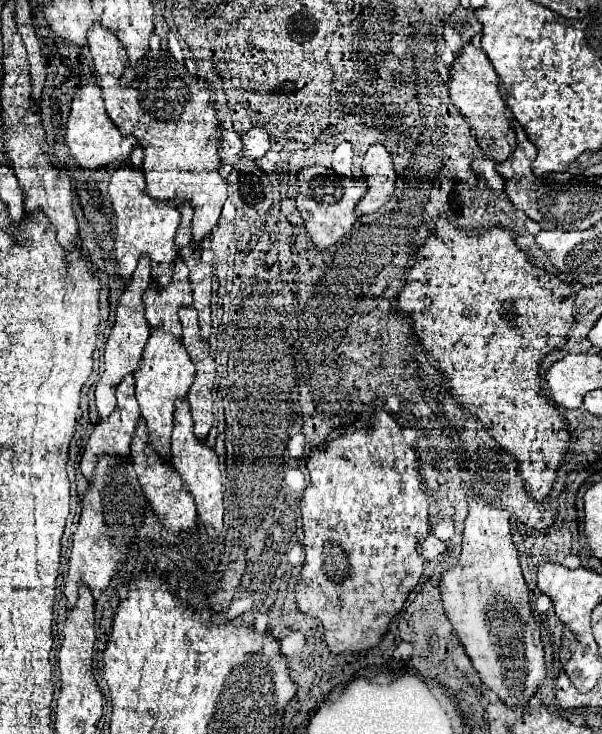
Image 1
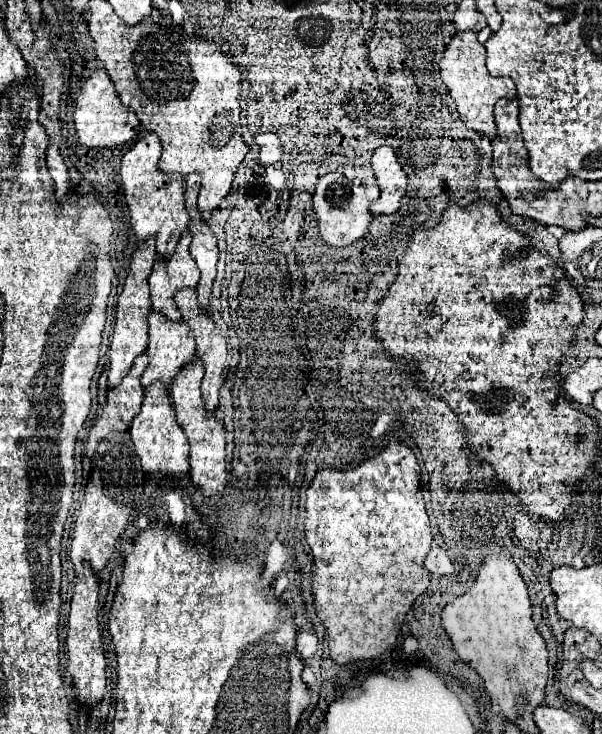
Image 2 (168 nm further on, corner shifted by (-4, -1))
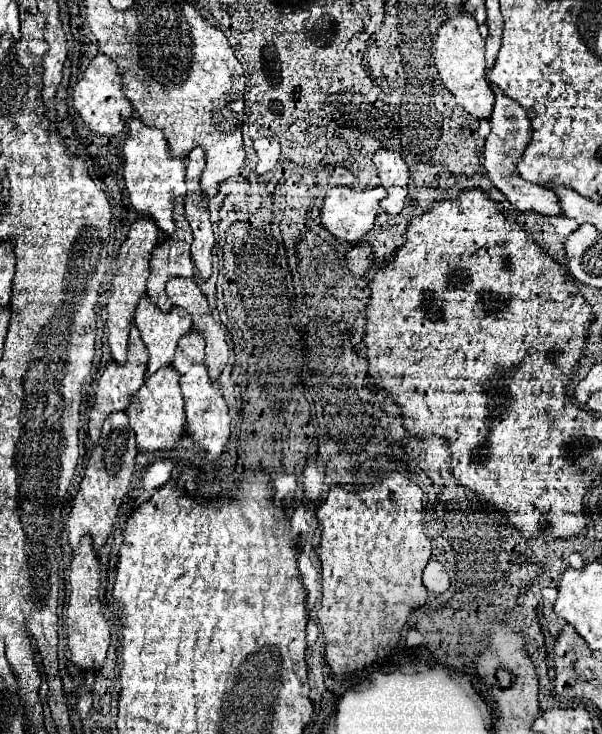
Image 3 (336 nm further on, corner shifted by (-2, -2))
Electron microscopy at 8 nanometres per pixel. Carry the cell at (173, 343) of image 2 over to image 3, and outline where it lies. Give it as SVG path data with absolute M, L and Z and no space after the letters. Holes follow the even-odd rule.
M148 296L138 302L134 322L150 354L146 374L154 374L158 368L172 364L178 340L192 330L192 320L186 310L174 306L170 312L162 312Z

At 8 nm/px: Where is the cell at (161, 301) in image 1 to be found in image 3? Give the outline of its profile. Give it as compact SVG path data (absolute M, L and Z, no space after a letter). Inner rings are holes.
M178 200L178 206L174 208L174 222L176 230L170 234L162 244L158 244L150 258L150 276L146 280L146 294L150 300L164 312L172 308L172 302L168 300L164 288L166 282L174 276L188 276L194 274L194 264L190 258L190 244L192 244L192 230L188 226L186 214L184 214L184 200Z

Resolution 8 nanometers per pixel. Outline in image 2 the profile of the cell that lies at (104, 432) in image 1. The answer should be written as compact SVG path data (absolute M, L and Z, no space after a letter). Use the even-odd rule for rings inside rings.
M138 355L134 359L134 365L132 365L130 373L122 379L122 383L108 391L106 407L104 407L100 419L94 423L94 427L88 433L87 457L94 457L96 447L108 433L114 433L114 431L124 433L124 431L130 429L130 423L132 423L132 419L136 417L136 413L138 413L138 409L142 405L144 389L140 385L140 375L144 373L146 365L148 365L148 357Z

